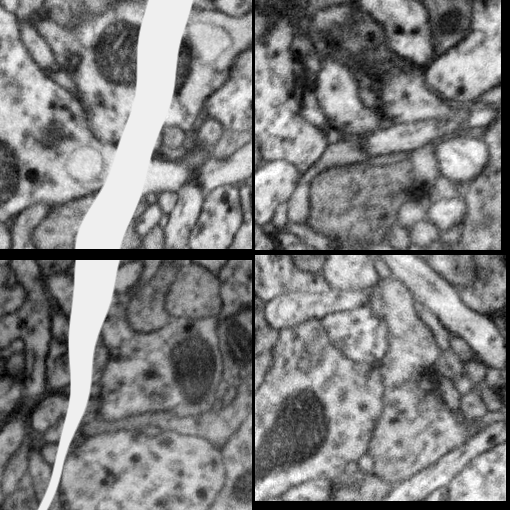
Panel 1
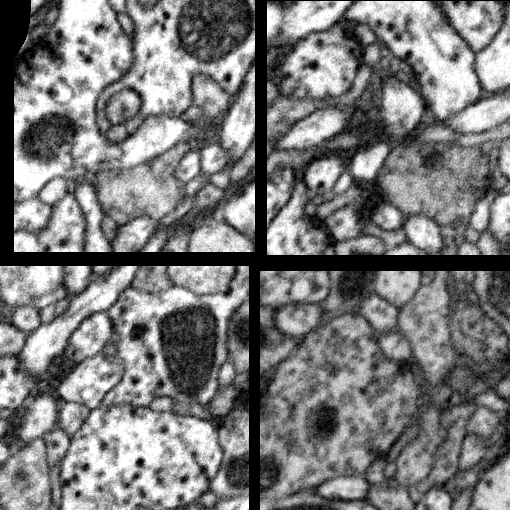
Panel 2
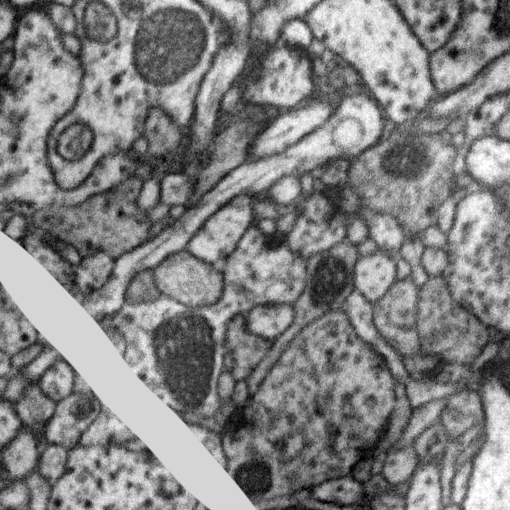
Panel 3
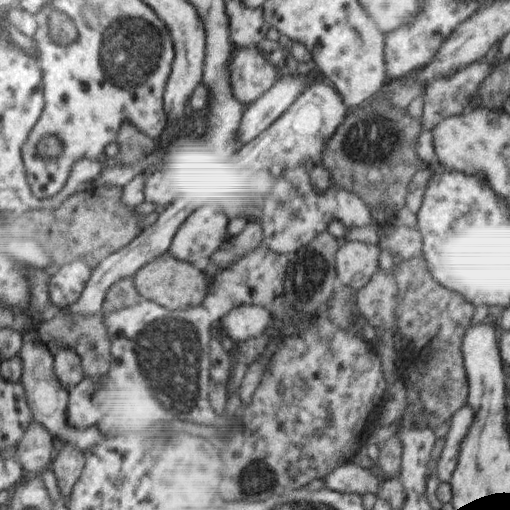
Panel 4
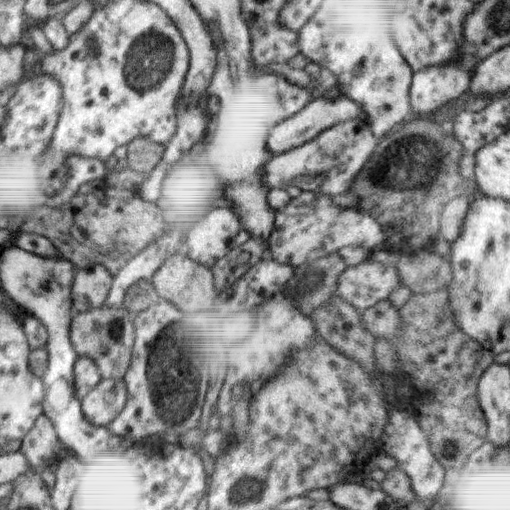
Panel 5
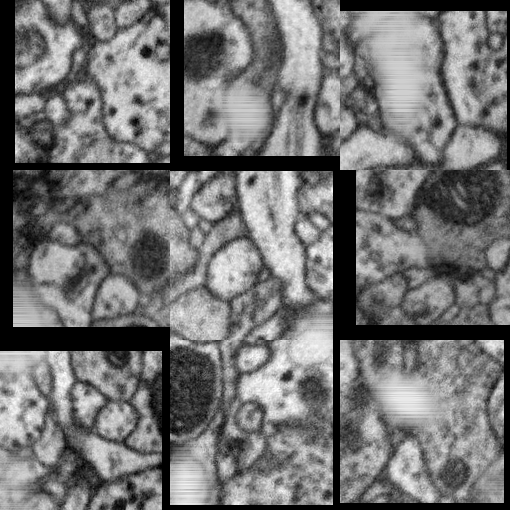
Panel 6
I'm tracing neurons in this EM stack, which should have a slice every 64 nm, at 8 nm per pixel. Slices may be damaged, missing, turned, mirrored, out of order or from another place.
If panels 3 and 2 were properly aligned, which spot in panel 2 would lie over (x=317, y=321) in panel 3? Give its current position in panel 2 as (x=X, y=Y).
(x=339, y=324)

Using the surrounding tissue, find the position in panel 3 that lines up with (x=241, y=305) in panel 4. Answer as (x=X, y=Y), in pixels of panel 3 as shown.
(x=258, y=305)

